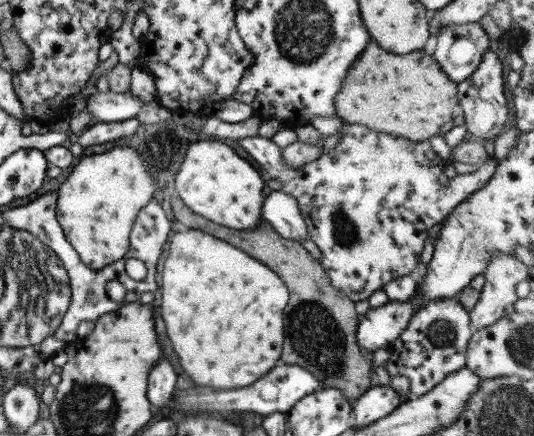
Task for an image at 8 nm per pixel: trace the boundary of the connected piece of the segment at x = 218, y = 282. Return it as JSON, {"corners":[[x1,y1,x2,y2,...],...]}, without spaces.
{"corners":[[177,228,175,233,169,237,169,251,167,257,163,259,163,269,161,269,161,301,158,305,157,313,161,315,166,334,173,345,173,351,177,355,177,361,183,369,183,373,195,383,195,385,205,385,211,389,235,389,246,385,251,385,257,378,265,375,275,365,275,361,280,359,282,339,284,336,284,307,288,303,288,291,282,279,277,277,267,266,261,265,260,261,251,259,240,249,235,249,215,237,193,229]]}

